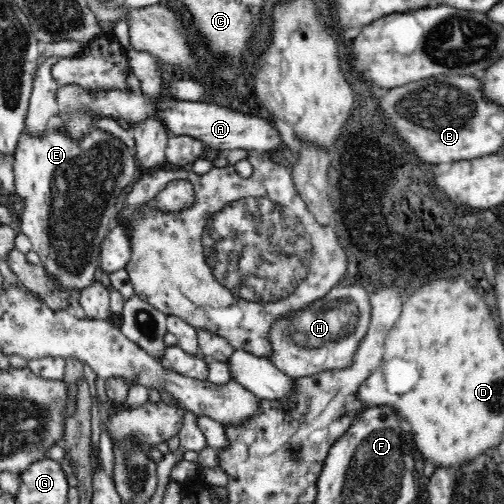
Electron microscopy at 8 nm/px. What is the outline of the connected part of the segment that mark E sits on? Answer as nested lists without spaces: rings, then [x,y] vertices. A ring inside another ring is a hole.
[[[49,123],[48,134],[43,138],[32,138],[26,131],[21,134],[16,152],[13,156],[13,175],[15,182],[16,196],[22,201],[22,231],[30,238],[32,242],[32,251],[34,251],[38,257],[40,257],[41,266],[46,274],[51,278],[55,278],[54,282],[57,284],[59,290],[63,292],[69,292],[73,289],[82,292],[86,288],[90,288],[94,284],[96,268],[98,268],[98,262],[100,263],[100,252],[104,238],[109,234],[110,229],[116,219],[116,202],[118,202],[118,196],[124,192],[124,188],[136,178],[136,160],[134,160],[134,152],[125,143],[116,139],[110,132],[106,132],[102,129],[96,129],[92,131],[85,139],[81,141],[72,141],[64,131],[58,131],[54,129]]]

